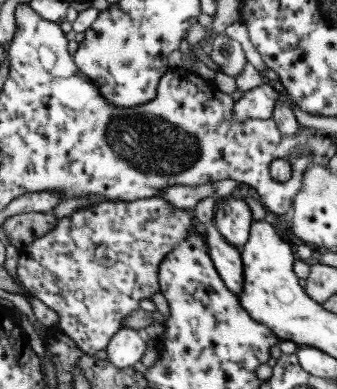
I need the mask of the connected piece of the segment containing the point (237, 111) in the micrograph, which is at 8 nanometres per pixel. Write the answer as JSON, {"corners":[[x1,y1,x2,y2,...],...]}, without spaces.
{"corners":[[262,82,258,87,242,93,233,103,231,117,235,121,268,119,272,115,272,108,275,106,276,100,286,103,281,94]]}

